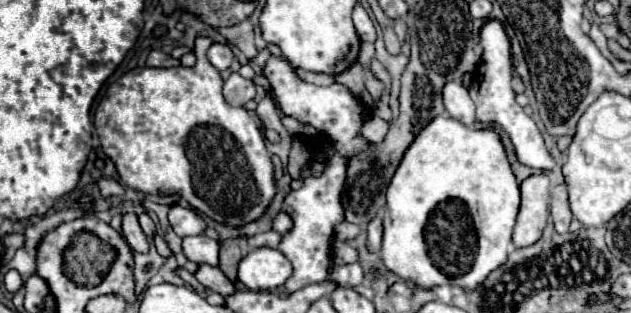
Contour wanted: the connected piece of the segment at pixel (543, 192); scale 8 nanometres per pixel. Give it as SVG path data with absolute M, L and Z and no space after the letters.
M531 175L521 183L521 209L513 231L517 249L529 247L539 241L549 215L549 177Z

